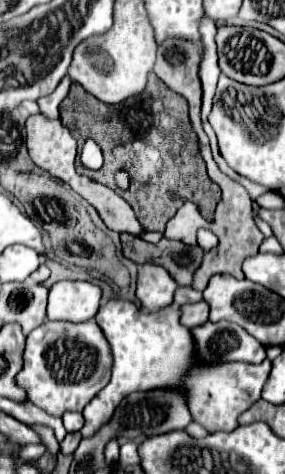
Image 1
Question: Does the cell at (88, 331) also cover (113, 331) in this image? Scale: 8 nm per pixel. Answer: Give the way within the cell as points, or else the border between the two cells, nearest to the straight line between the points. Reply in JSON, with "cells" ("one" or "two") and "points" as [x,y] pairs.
{"cells":"two","points":[[83,411],[86,405],[108,385],[113,367],[113,355],[110,344],[106,337],[104,337],[100,327],[98,327],[98,323],[94,320]]}

